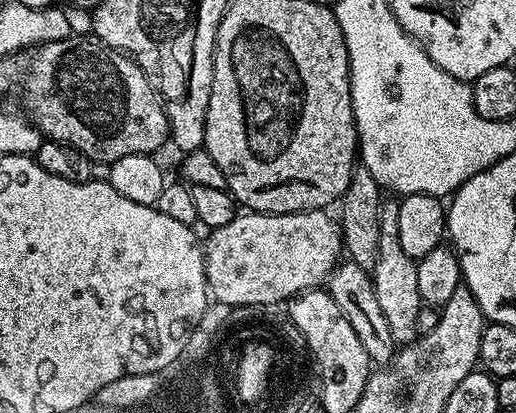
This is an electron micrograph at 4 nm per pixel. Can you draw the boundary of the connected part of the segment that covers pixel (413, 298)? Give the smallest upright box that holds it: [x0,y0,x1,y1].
[372,199,424,346]

